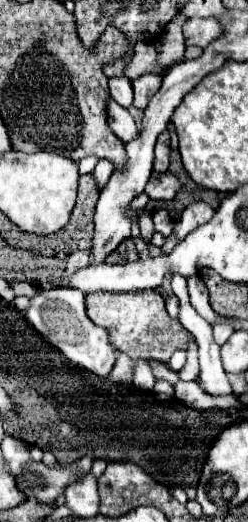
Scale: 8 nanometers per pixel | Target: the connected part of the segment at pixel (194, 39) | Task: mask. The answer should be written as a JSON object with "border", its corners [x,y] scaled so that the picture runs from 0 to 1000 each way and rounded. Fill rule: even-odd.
{"border":[[[859,33],[835,36],[754,36],[738,48],[738,71],[746,86],[843,86],[859,75],[875,75],[899,63],[883,40],[859,40]]]}

